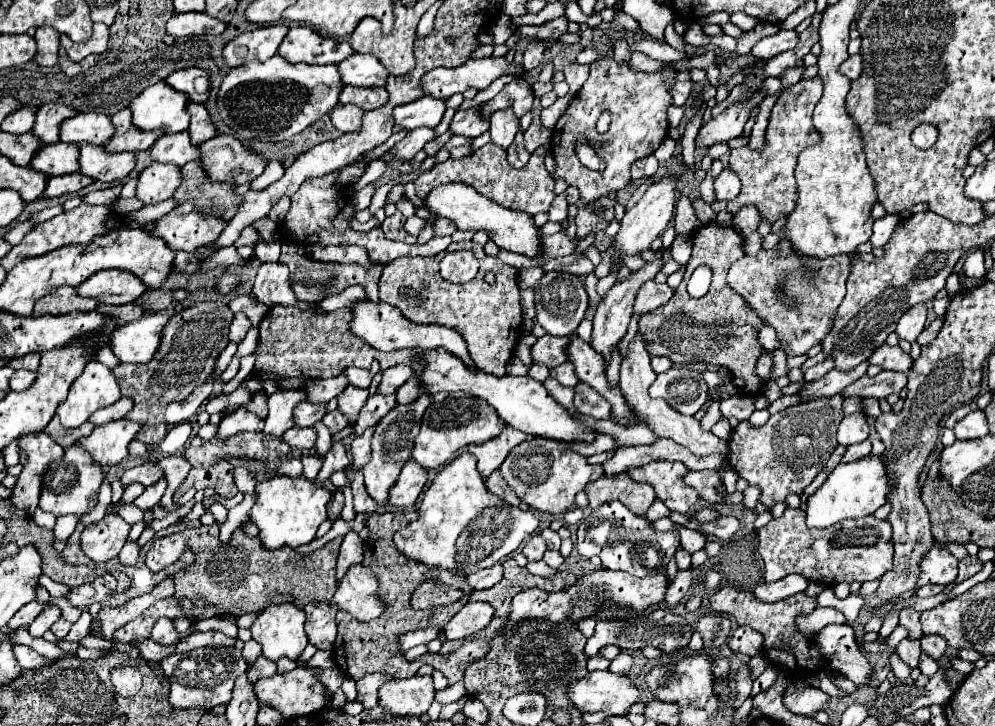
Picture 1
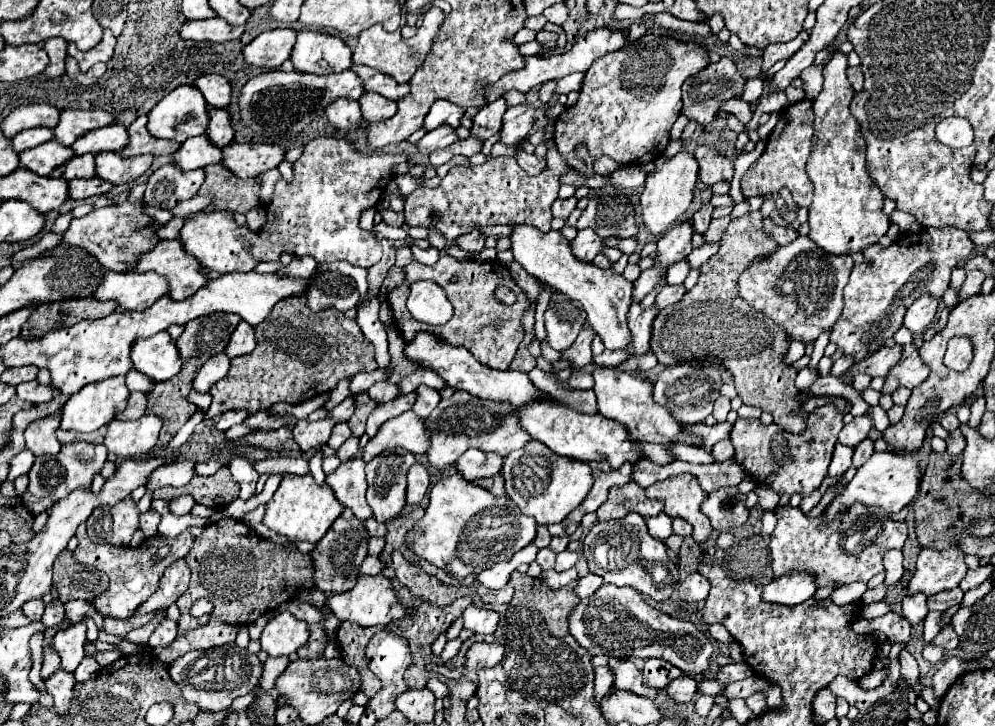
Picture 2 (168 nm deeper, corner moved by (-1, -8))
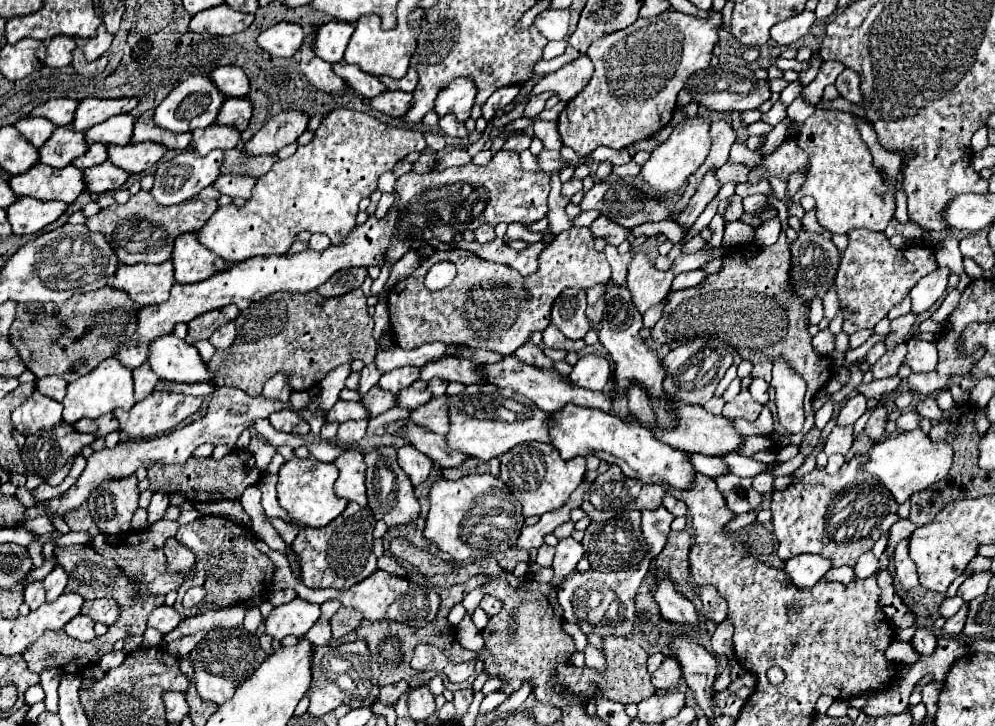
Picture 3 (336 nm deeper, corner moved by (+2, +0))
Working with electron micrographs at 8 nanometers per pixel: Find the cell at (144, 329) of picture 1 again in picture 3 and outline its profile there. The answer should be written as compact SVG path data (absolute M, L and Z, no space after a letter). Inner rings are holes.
M176 335L160 337L152 341L152 353L148 357L152 371L162 381L176 383L214 383L216 373L206 367L198 349L188 345Z

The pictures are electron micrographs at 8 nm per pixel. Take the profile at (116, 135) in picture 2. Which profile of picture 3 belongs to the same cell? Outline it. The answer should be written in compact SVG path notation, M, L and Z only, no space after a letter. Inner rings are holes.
M120 115L102 121L86 131L86 143L104 143L104 145L128 145L132 137L136 117L134 115Z

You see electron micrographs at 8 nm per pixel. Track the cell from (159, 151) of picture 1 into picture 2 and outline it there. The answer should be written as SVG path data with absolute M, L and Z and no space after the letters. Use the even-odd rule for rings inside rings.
M197 135L181 143L181 147L173 153L175 165L183 171L201 169L211 163L221 163L223 155L217 145L213 145L205 135Z

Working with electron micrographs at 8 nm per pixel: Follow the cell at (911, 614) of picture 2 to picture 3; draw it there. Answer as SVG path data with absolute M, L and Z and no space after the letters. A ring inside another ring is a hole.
M902 539L896 549L894 549L894 567L896 567L896 577L906 589L912 589L918 585L918 573L916 573L916 563L908 557L908 539Z

